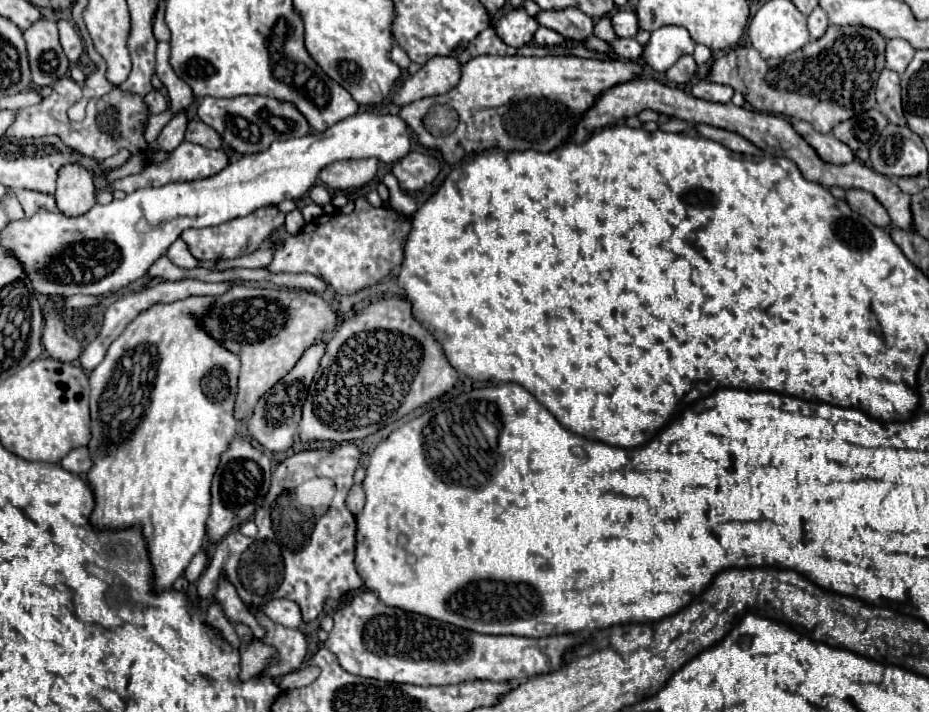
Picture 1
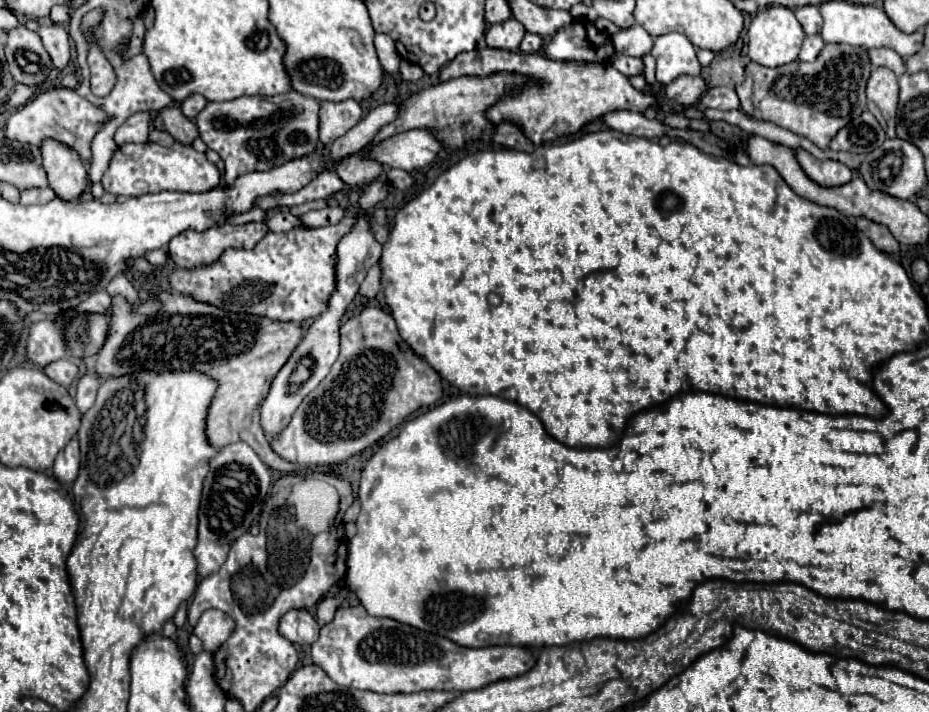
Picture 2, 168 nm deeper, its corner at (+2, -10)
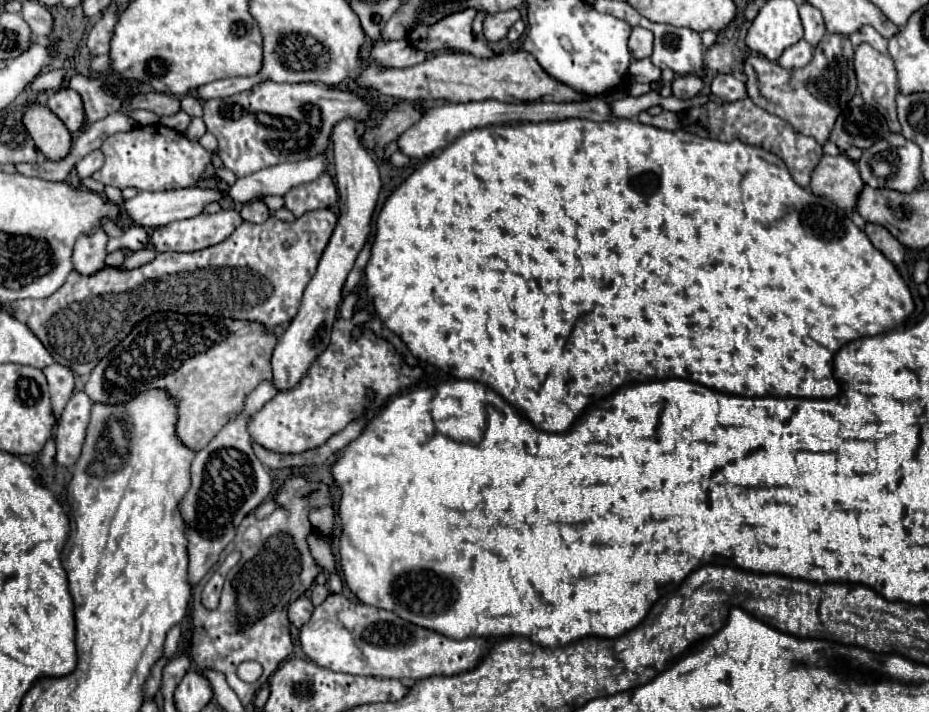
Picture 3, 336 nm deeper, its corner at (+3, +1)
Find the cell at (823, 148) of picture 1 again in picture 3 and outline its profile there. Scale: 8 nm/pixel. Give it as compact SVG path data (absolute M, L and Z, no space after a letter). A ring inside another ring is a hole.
M844 153L836 157L824 155L818 163L818 169L814 169L814 177L810 183L814 195L832 201L844 211L854 211L862 187L864 181L860 179L856 163Z

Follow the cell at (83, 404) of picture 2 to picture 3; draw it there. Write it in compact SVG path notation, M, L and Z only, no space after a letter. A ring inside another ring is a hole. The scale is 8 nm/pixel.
M80 391L74 393L62 413L60 425L56 429L56 463L58 465L74 465L86 437L86 427L90 423L90 409L92 401L90 397Z

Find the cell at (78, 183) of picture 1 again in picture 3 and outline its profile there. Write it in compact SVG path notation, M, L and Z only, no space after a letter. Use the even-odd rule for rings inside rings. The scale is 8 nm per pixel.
M30 103L24 107L22 117L30 137L34 139L36 147L48 159L62 159L72 149L72 137L66 125L46 107L40 103Z

